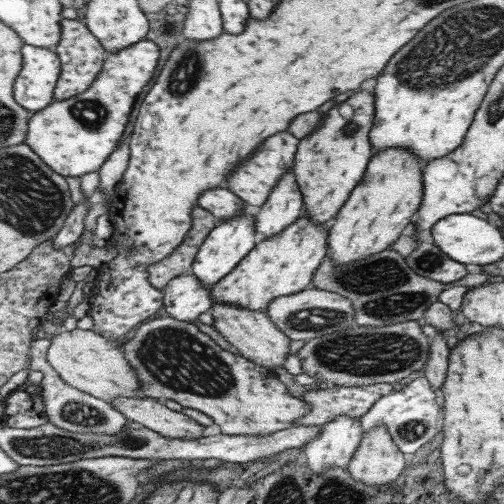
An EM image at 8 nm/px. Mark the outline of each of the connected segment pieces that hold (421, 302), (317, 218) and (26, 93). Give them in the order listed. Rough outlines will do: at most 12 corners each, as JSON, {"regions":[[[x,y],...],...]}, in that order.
{"regions":[[[391,248],[341,266],[309,286],[349,299],[355,325],[417,321],[446,283]],[[357,90],[299,140],[302,212],[331,222],[373,154]],[[22,44],[13,99],[39,112],[54,100],[53,49]]]}

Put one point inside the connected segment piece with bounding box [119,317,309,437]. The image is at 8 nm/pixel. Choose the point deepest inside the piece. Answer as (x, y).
(172, 360)

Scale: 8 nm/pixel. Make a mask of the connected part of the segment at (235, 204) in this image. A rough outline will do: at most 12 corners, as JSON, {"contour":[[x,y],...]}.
{"contour":[[224,186],[197,204],[220,220],[239,216],[243,201]]}

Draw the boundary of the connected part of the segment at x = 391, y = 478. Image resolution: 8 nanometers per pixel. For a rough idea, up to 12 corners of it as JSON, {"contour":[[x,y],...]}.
{"contour":[[385,426],[363,432],[347,466],[355,482],[396,484],[405,456]]}

